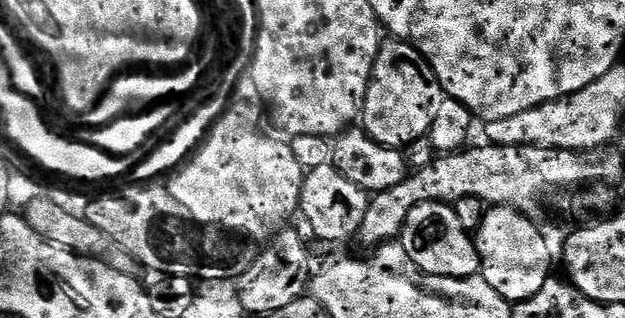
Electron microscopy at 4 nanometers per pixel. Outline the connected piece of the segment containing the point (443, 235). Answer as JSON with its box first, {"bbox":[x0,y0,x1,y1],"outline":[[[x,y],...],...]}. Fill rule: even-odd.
{"bbox":[400,204,482,278],"outline":[[[448,204],[416,206],[402,227],[400,243],[404,250],[408,250],[408,258],[412,258],[421,272],[427,272],[429,276],[468,278],[479,275],[482,267],[475,237],[466,232],[464,226],[460,226],[460,218],[456,218],[453,207]]]}

